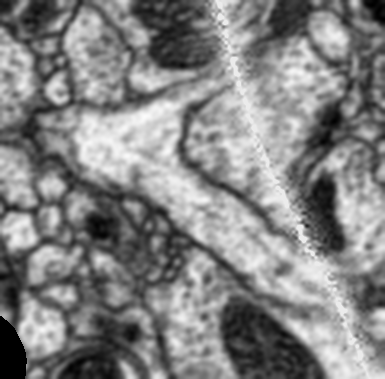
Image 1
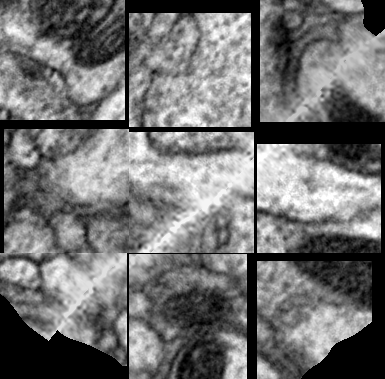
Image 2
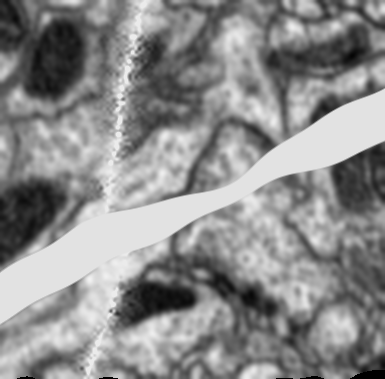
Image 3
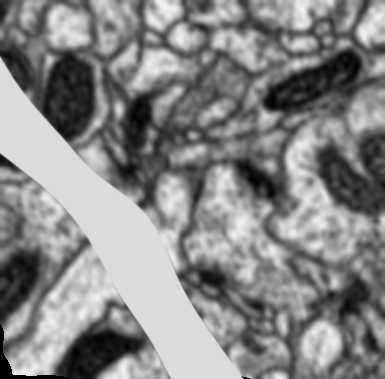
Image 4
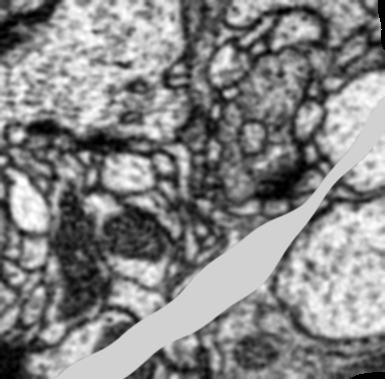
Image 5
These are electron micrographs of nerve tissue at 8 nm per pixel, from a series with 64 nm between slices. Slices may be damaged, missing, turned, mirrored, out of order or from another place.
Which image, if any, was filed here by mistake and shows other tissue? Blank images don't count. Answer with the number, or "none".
5

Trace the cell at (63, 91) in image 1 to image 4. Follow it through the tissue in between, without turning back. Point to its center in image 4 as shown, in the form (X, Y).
(296, 44)

